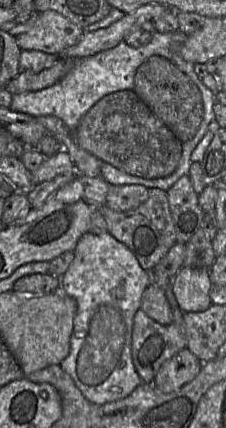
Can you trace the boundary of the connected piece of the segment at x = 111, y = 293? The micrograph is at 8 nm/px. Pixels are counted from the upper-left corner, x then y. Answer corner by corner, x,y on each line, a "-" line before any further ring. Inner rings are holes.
109,232
83,234
74,249
74,260
60,277
61,291
75,299
77,311
70,339
68,356
60,367
74,381
76,387
91,403
102,405
127,397
142,382
132,360
132,329
134,316
141,308
142,295
151,283
151,271
143,269
135,255

